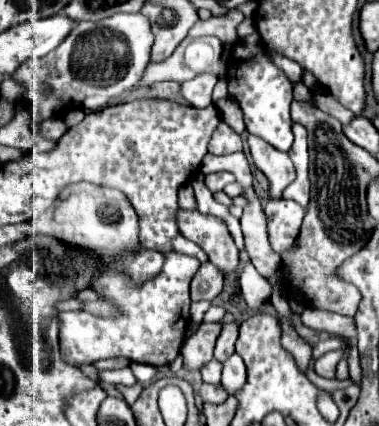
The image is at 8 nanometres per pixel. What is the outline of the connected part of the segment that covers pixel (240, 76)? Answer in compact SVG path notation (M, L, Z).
M252 33L244 37L240 43L232 49L232 75L228 79L228 93L234 97L244 113L244 123L248 133L262 137L272 147L280 151L288 151L292 147L292 119L290 119L290 103L292 103L292 83L284 75L282 69L278 69L264 47L258 33Z

